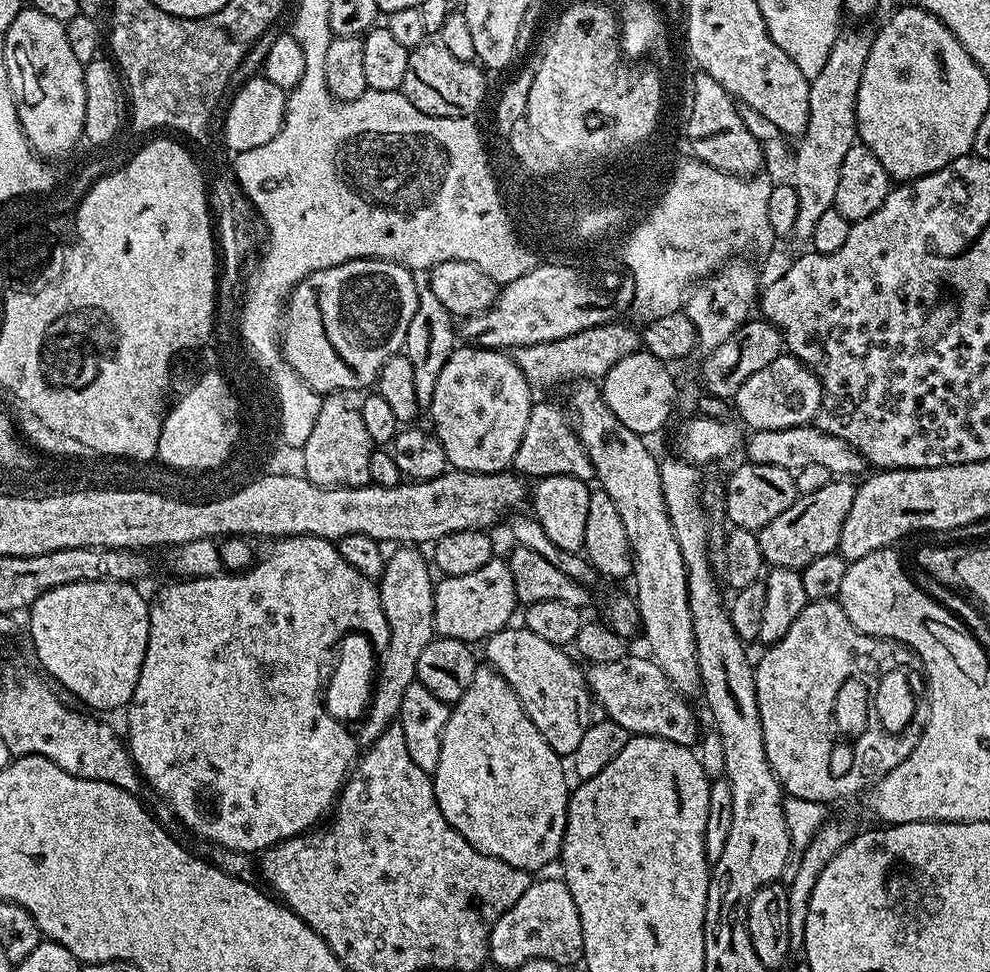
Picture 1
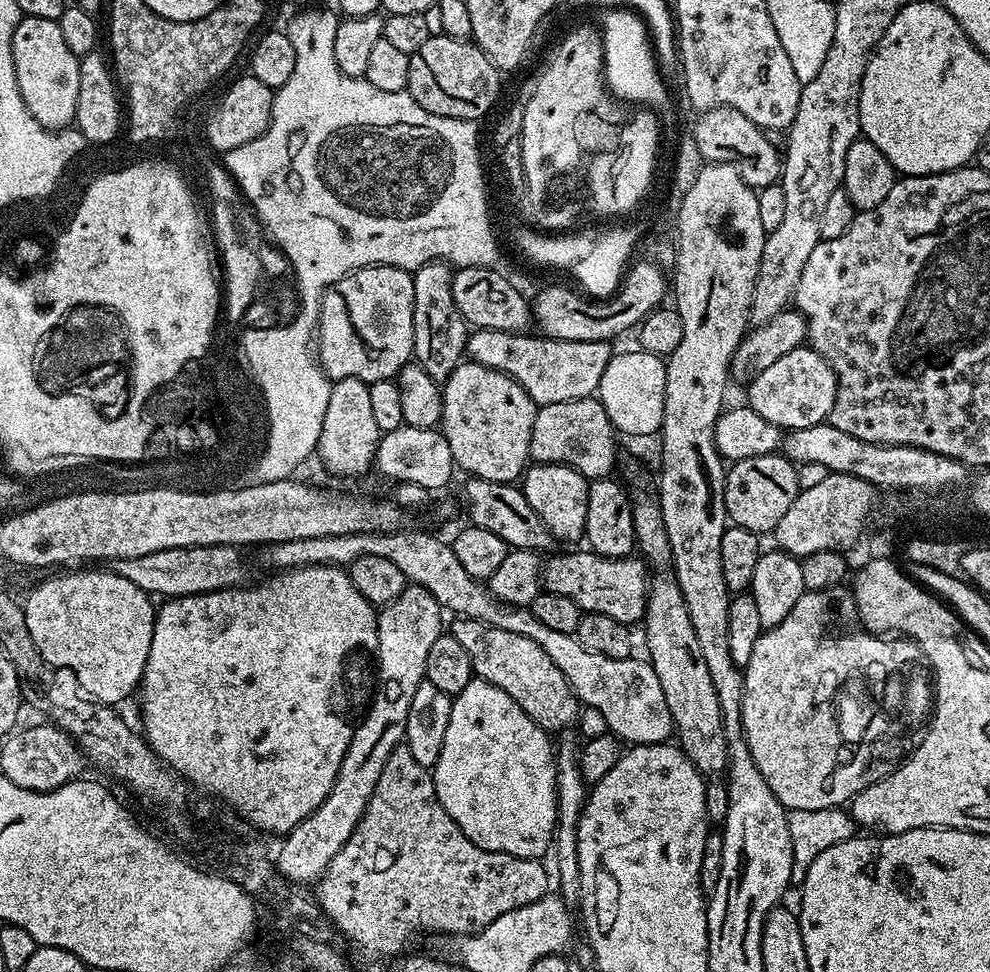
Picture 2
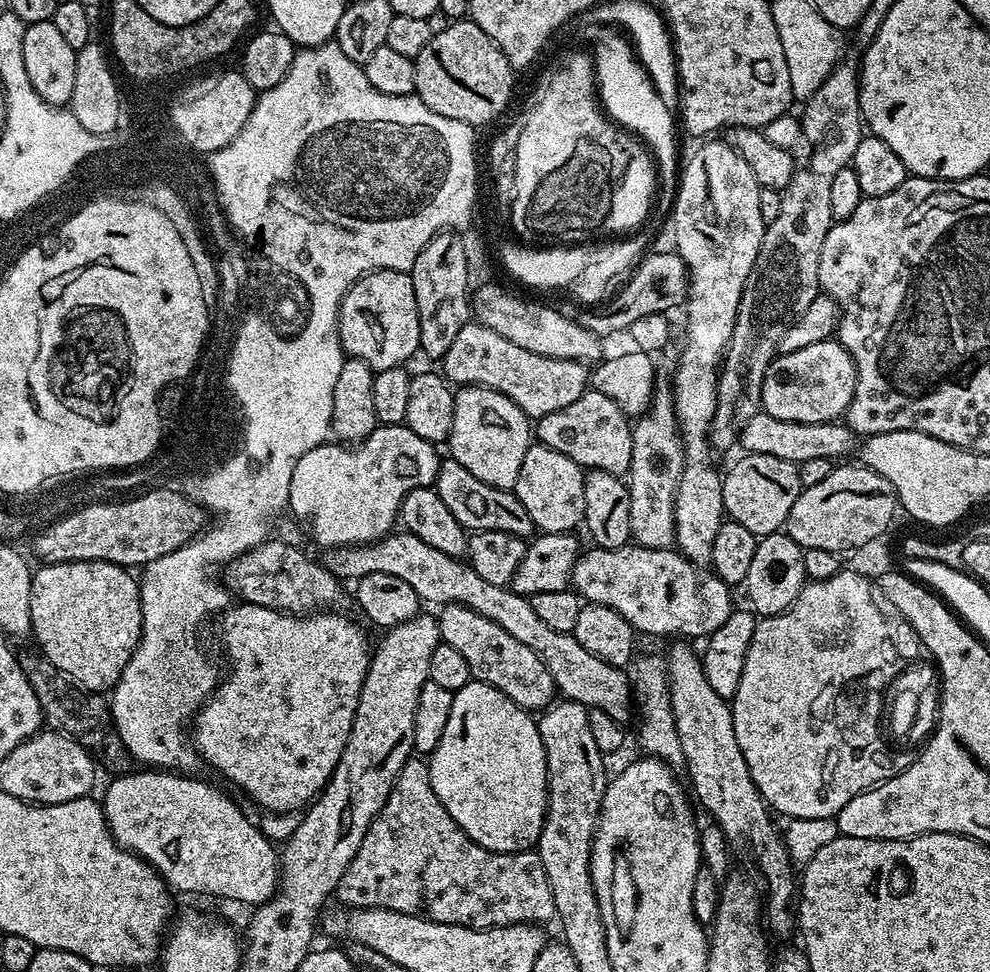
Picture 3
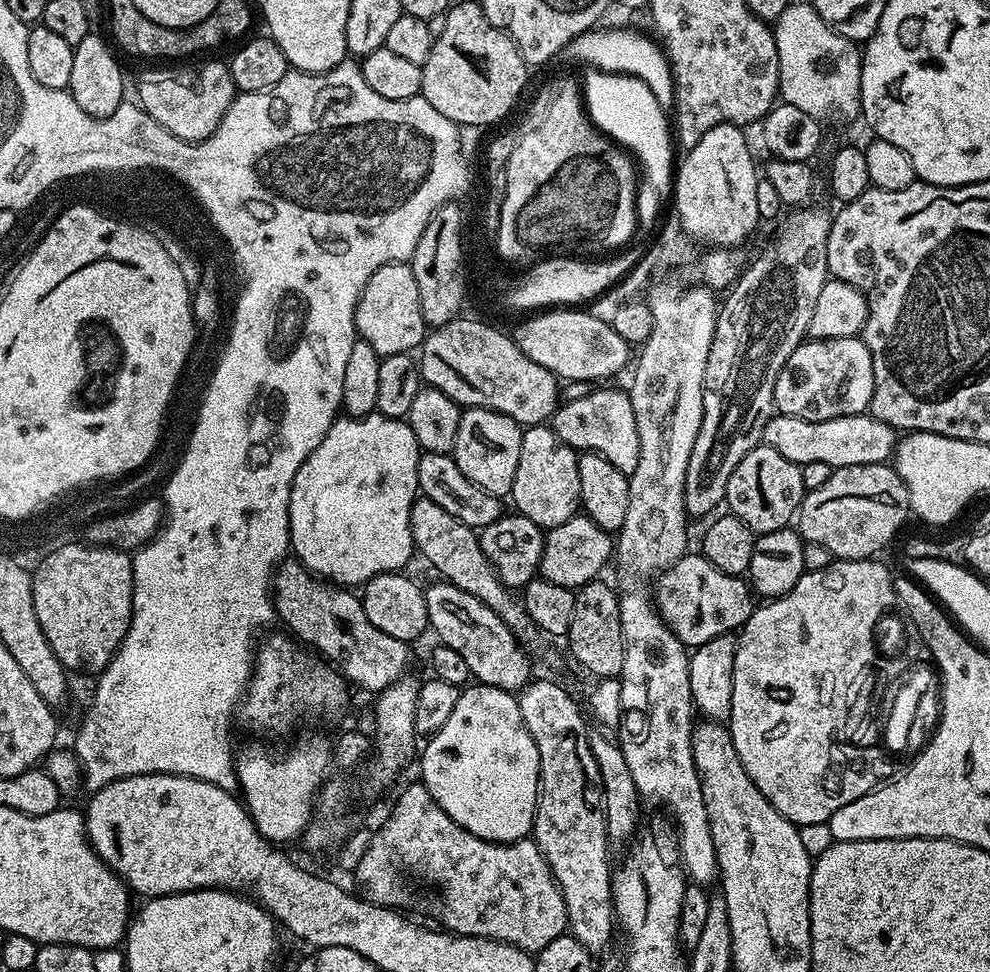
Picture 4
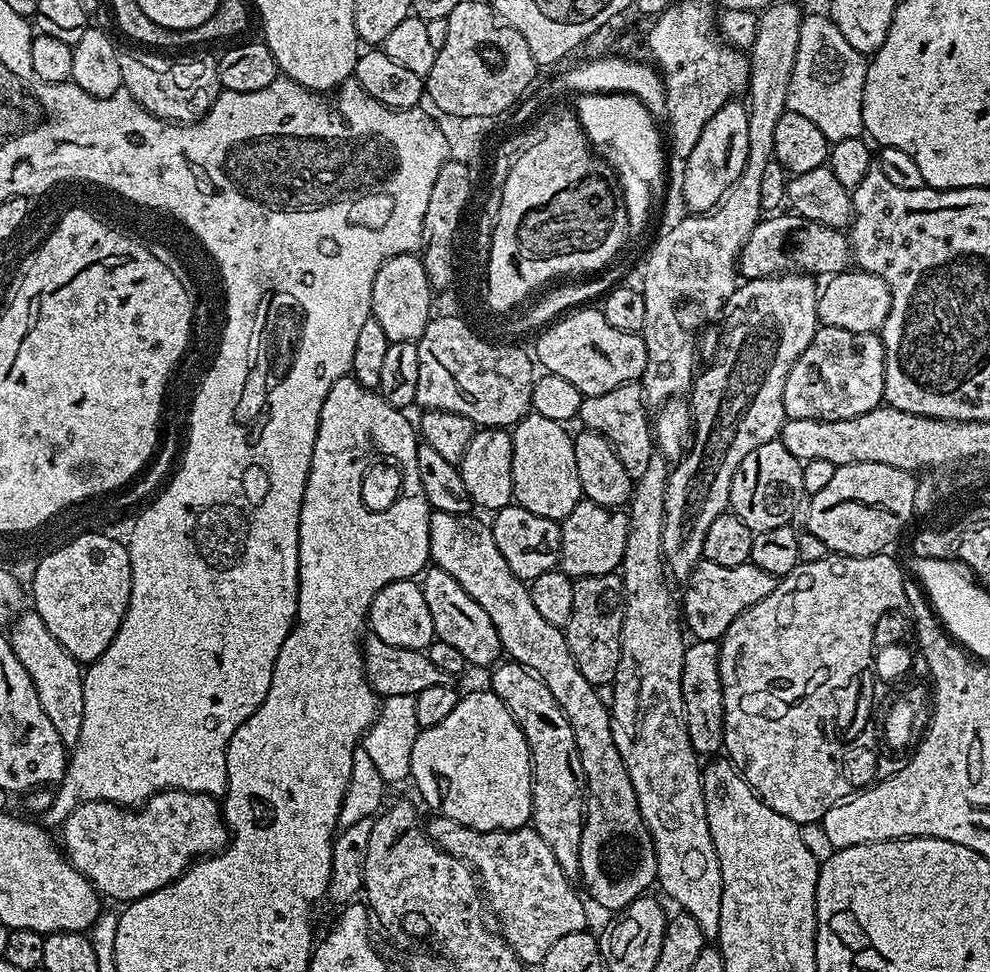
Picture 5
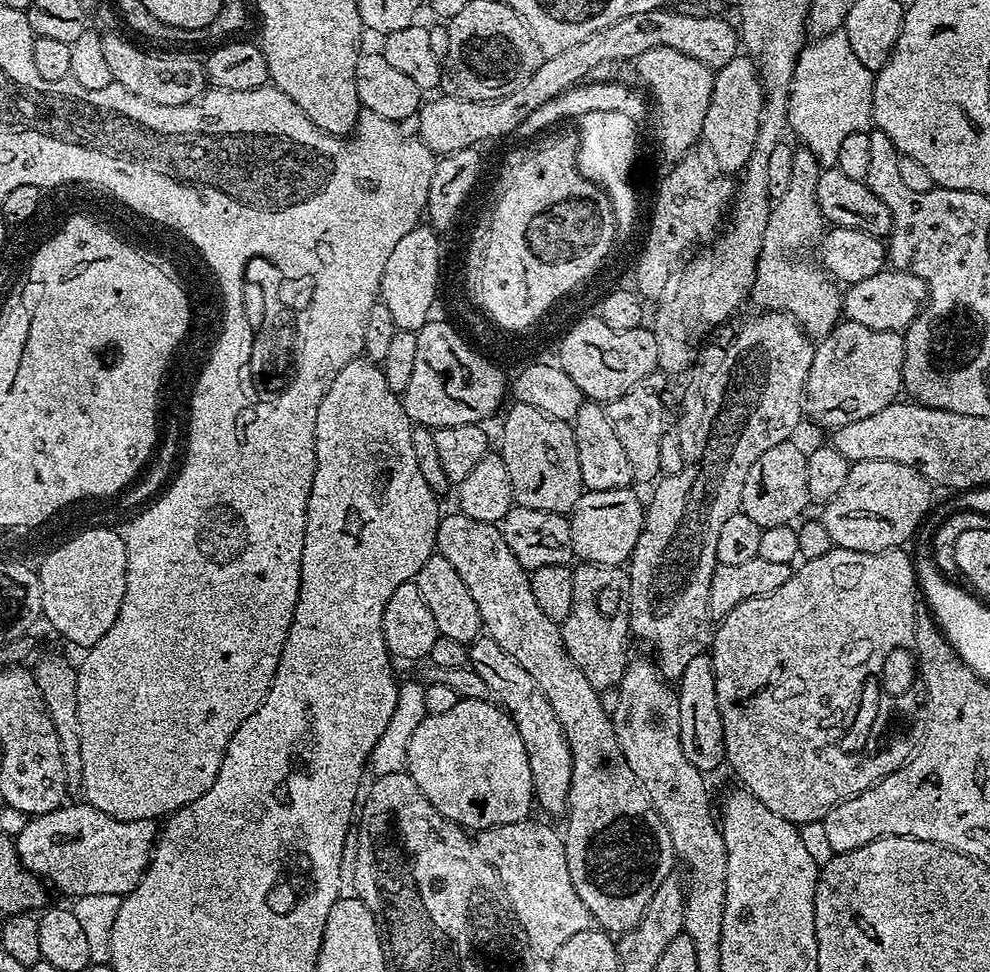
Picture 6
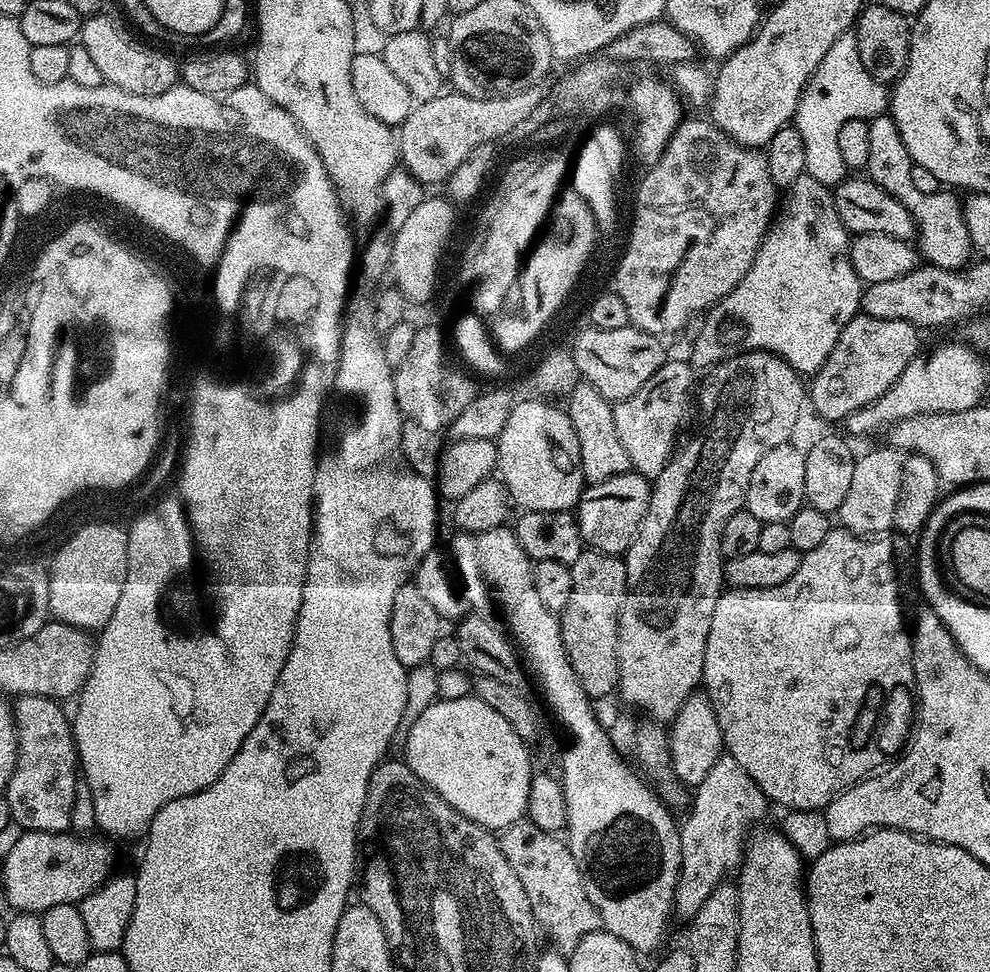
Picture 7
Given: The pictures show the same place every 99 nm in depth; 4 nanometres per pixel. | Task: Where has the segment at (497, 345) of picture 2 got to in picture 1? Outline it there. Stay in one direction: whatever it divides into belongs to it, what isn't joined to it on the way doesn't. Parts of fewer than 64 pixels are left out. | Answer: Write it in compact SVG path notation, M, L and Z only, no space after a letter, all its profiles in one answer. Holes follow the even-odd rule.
M613 322L594 326L590 330L570 334L561 340L515 349L516 365L522 370L522 374L528 379L529 384L537 389L548 388L551 384L560 384L563 380L572 380L571 382L599 381L622 358L641 351L641 333L637 329L635 332L628 324L620 323Z

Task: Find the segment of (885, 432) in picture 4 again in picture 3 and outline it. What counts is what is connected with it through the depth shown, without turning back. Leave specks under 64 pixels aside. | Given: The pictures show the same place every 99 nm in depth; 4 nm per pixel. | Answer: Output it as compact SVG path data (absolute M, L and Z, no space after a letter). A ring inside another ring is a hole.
M761 410L746 422L740 431L739 447L748 454L770 454L774 458L791 460L799 466L810 458L826 458L832 460L836 456L844 456L855 449L858 444L856 433L851 432L844 422L831 424L807 424L806 422L786 422L782 418L774 418L770 413Z

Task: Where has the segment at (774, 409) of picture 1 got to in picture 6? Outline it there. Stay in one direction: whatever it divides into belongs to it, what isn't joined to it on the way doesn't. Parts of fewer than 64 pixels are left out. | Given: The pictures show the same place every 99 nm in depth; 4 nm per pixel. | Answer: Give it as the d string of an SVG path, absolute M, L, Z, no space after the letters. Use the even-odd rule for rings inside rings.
M845 319L828 331L814 347L808 377L804 383L806 412L820 424L838 429L844 424L870 418L886 406L897 403L904 379L904 338L900 332L870 330L858 322Z

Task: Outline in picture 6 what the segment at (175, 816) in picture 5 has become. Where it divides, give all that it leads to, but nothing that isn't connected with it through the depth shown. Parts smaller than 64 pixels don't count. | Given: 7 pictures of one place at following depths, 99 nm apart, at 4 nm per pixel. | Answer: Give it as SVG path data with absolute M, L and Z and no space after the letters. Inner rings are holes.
M68 802L50 814L31 817L22 834L14 839L16 853L24 870L33 872L53 889L56 887L58 891L65 892L69 898L90 894L114 894L123 898L140 885L152 861L158 839L158 824L155 820L115 820L110 818L110 814L102 814L102 810L93 808L87 802Z

